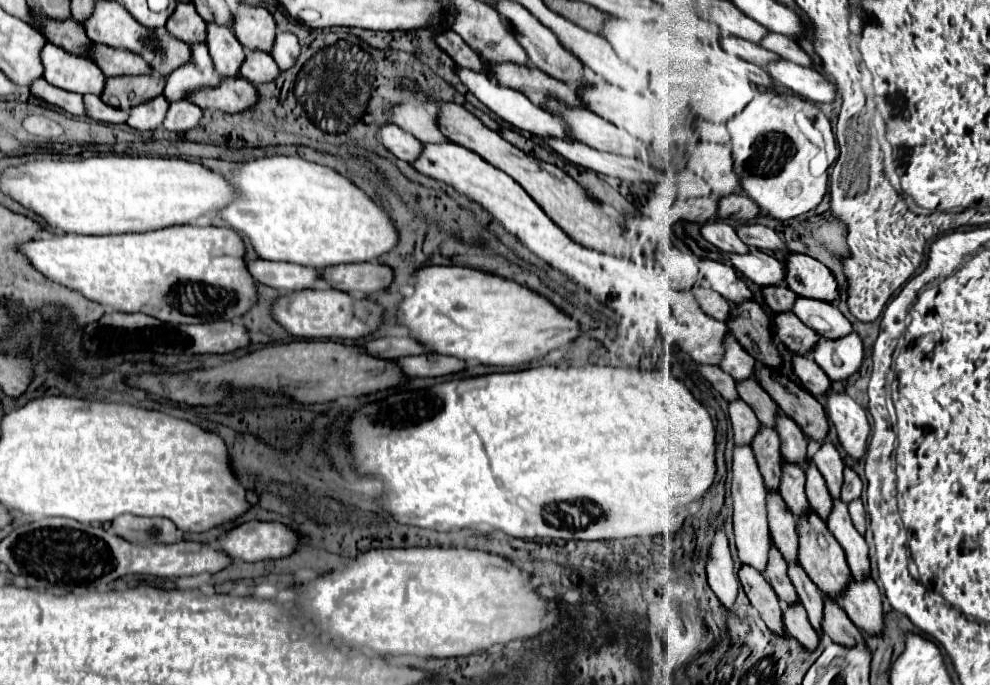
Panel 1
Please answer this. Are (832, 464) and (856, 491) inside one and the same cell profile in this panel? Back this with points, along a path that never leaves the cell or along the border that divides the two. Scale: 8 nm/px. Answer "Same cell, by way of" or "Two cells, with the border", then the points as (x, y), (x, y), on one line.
Two cells, with the border (841, 500), (843, 476), (845, 468), (847, 467)

